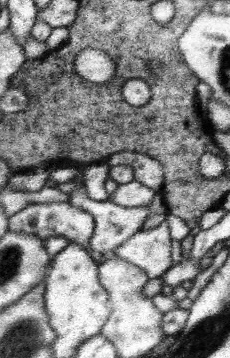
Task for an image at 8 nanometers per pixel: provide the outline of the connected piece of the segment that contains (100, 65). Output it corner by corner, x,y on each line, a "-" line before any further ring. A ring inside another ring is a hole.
92,50
90,55
79,57
75,62
78,74
95,86
106,84
116,76
116,68
105,53

